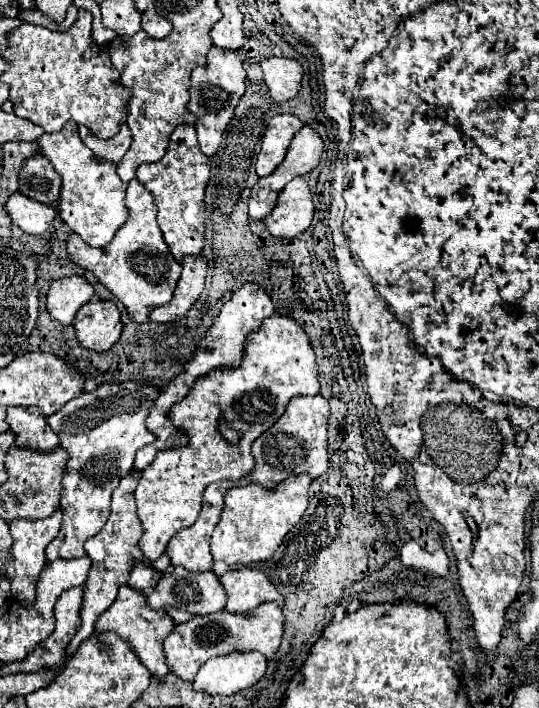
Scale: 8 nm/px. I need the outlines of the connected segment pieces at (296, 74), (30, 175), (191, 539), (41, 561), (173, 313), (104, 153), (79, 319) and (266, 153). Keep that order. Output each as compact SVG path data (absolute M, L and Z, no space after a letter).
M270 57L260 63L262 73L264 73L264 83L270 91L270 97L274 103L286 103L290 101L298 91L300 91L300 81L302 81L302 65L294 59L278 59Z
M32 155L24 161L18 173L18 185L20 193L34 201L52 205L60 199L60 177L42 155Z
M226 479L226 481L220 481L220 483L212 483L212 485L208 485L208 487L204 489L202 511L200 511L196 523L190 525L190 527L186 527L186 529L182 529L182 531L178 531L178 533L170 539L170 543L168 543L168 547L166 547L166 555L170 557L170 563L172 563L172 565L182 565L182 567L186 567L188 571L194 571L194 573L210 571L210 569L214 567L214 557L212 557L212 553L210 553L210 537L212 537L212 531L214 531L214 527L216 527L216 523L218 523L218 519L220 519L220 509L222 509L222 505L224 505L222 495L224 495L224 491L226 491L228 487L232 487L232 485L236 485L236 481Z
M56 509L50 517L44 517L44 519L14 519L14 521L10 521L10 533L14 539L12 557L14 557L14 569L16 569L14 579L12 579L12 595L24 605L30 605L34 601L38 575L46 567L44 549L60 531L60 523L62 523L62 509Z
M184 257L182 261L182 275L176 283L176 291L172 299L154 309L150 313L150 321L158 323L168 323L174 319L180 319L188 313L188 309L194 305L194 301L200 297L204 289L204 279L206 279L206 261L204 257Z
M78 125L78 133L80 133L82 143L88 149L92 149L98 157L108 159L112 163L122 161L122 157L126 155L126 151L130 147L130 129L128 129L128 125L124 125L118 131L118 135L114 135L112 139L98 139L92 131L86 131L84 125Z
M90 301L76 313L74 329L84 349L104 353L120 339L120 311L112 301Z
M274 115L262 135L262 147L256 159L258 177L270 175L284 159L292 137L304 127L304 123L294 115Z

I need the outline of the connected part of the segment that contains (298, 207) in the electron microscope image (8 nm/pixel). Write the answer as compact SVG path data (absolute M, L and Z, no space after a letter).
M302 177L290 181L276 201L276 207L268 217L262 219L262 225L274 237L292 239L306 231L314 217L314 203L310 197L310 189Z

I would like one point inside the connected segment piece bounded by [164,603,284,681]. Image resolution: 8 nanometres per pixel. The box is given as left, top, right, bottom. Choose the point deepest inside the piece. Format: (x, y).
(190, 645)

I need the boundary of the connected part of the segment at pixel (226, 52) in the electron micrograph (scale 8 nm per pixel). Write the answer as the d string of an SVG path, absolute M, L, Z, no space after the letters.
M212 45L208 51L208 60L205 67L196 67L191 73L190 85L190 111L196 113L200 119L196 121L196 133L198 133L198 145L202 153L208 157L218 151L218 145L222 141L226 127L233 119L234 107L242 99L246 91L246 71L242 67L238 51L232 49L220 49Z

